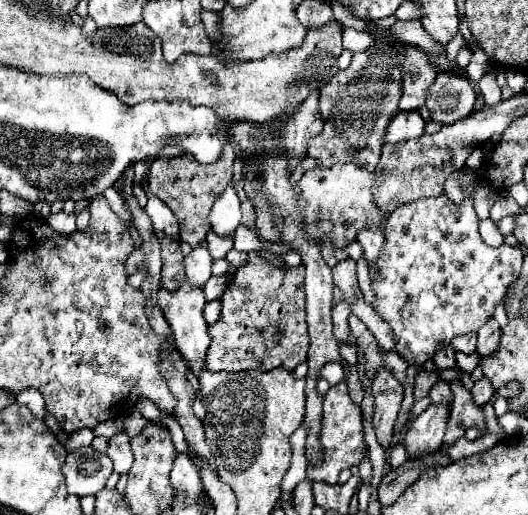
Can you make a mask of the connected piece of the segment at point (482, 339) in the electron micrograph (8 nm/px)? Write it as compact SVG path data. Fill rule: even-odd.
M489 321L485 327L481 327L477 331L477 353L481 357L489 357L493 353L497 353L499 349L499 339L501 339L501 329L499 329L499 323Z

